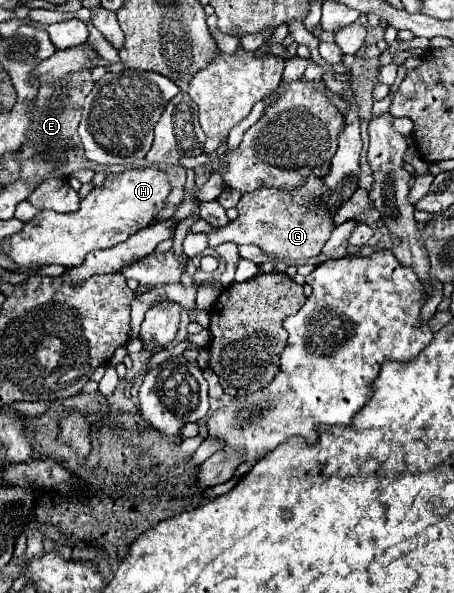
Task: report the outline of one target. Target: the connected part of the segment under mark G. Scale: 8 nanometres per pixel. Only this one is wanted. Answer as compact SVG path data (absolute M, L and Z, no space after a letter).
M310 178L304 186L288 192L278 188L258 188L254 192L242 194L236 208L238 218L224 228L208 232L208 246L216 248L222 242L236 244L256 244L268 254L278 254L290 260L302 260L318 256L324 242L334 230L332 216L324 212L324 204L316 198L322 190L322 180Z

